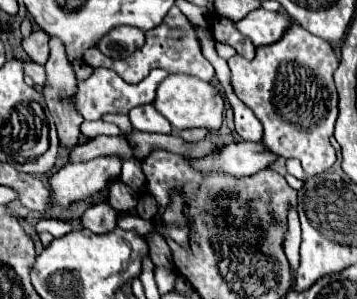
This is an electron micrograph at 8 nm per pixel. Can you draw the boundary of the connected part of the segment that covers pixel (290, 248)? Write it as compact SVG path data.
M289 228L287 238L285 238L285 254L287 254L289 262L291 262L293 274L295 274L297 268L299 268L299 242L301 242L301 230Z

